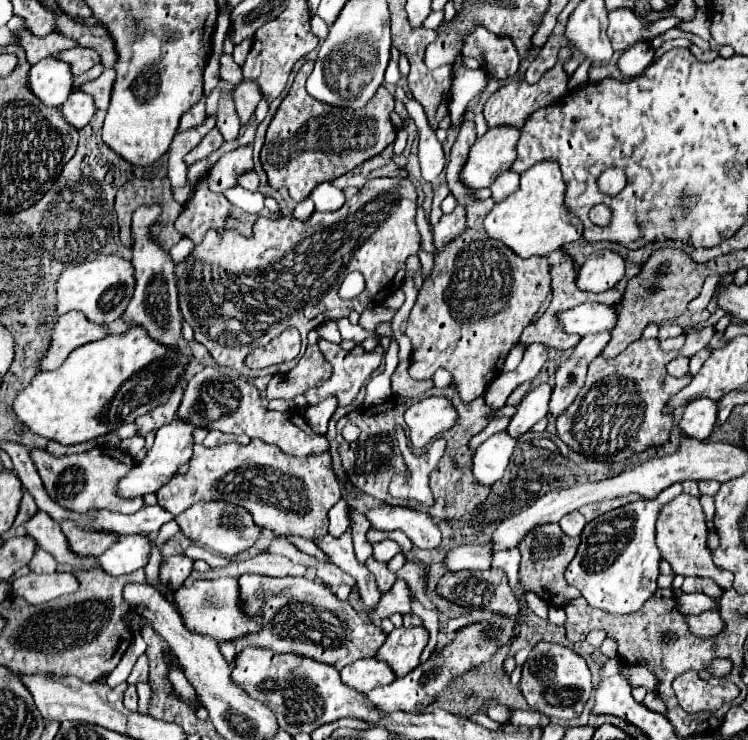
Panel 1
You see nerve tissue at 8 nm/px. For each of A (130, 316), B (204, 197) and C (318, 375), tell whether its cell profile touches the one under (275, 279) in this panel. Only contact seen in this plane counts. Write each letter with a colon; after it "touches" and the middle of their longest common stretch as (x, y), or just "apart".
A: touches (177, 292)
B: touches (207, 231)
C: touches (294, 365)

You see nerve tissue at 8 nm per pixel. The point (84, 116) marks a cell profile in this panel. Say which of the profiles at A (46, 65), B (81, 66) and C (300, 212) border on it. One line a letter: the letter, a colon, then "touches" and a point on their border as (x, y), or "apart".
A: touches (66, 99)
B: apart
C: apart

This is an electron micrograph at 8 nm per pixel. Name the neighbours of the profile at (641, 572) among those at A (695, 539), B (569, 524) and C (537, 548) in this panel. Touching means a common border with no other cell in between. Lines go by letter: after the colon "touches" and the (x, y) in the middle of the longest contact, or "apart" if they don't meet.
A: touches (654, 524)
B: touches (582, 529)
C: touches (567, 566)

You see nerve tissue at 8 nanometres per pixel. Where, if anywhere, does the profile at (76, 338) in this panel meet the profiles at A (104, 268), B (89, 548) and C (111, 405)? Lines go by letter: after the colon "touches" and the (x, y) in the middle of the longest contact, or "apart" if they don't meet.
A: touches (83, 316)
B: apart
C: touches (72, 351)

